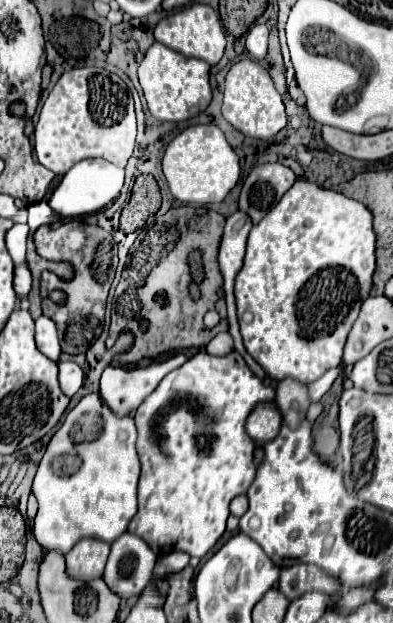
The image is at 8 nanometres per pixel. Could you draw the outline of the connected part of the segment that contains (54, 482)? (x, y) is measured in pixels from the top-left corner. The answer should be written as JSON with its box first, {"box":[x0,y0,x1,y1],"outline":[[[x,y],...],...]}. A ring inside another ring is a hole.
{"box":[31,392,141,554],"outline":[[[97,392],[83,396],[77,406],[69,410],[61,428],[47,444],[31,488],[33,496],[39,502],[33,534],[45,550],[61,550],[63,554],[67,554],[81,538],[101,538],[111,544],[127,530],[129,520],[137,514],[137,480],[141,470],[135,450],[135,438],[137,430],[133,416],[117,416]]]}

